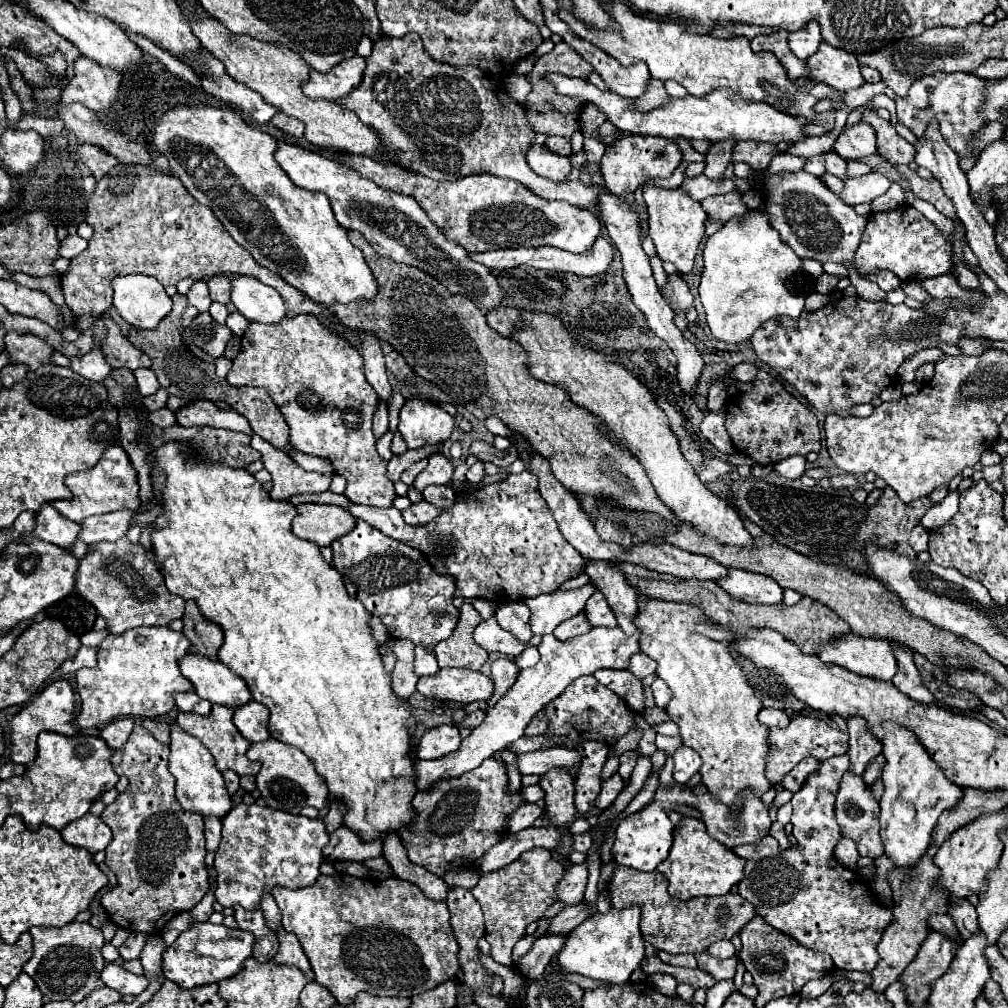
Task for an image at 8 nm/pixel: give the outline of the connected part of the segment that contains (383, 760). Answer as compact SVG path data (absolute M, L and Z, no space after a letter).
M166 441L164 445L160 445L154 451L154 457L150 459L150 467L156 473L164 473L164 477L166 477L164 487L160 489L164 513L160 513L160 517L154 521L154 531L150 533L152 551L156 555L156 565L162 571L166 587L170 593L180 595L186 601L194 599L200 613L206 617L206 621L222 627L226 637L224 637L224 643L218 651L218 659L224 665L228 665L236 675L246 679L246 683L252 691L252 699L256 699L258 703L262 703L270 709L268 729L270 729L272 737L286 743L286 745L298 747L312 761L316 773L320 773L326 779L326 785L330 789L330 799L340 799L342 803L348 805L344 825L352 827L358 835L362 835L364 841L376 839L384 831L396 831L398 827L406 825L414 817L414 811L410 805L410 801L414 797L414 769L412 769L414 759L408 755L410 753L410 735L416 727L412 709L406 701L398 699L392 693L390 673L384 671L378 643L372 639L370 629L368 629L368 619L372 615L366 613L364 605L358 599L350 599L350 595L344 589L342 575L330 563L324 561L318 545L304 541L292 533L292 519L296 515L296 505L292 505L290 501L274 501L270 497L270 493L262 487L262 483L254 475L250 475L246 469L232 469L224 463L208 463L202 459L198 459L198 463L196 463L196 459L192 459L192 455L190 455L190 447L186 441Z

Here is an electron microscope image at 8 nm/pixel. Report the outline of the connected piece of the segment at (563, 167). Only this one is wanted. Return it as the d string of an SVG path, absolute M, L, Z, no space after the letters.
M534 145L528 149L528 165L544 179L550 181L568 181L572 165L568 157L558 157L546 151L544 145Z

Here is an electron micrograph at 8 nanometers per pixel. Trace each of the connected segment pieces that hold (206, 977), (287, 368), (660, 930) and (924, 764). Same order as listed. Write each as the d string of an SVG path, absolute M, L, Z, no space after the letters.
M208 921L194 923L190 925L190 929L182 931L180 937L164 951L162 973L166 979L186 989L206 983L218 983L244 969L244 961L252 955L252 945L254 945L254 935L246 931L228 929L224 925L212 925Z
M312 315L284 317L278 323L250 323L242 335L238 357L226 375L226 381L234 387L262 387L268 391L276 407L282 411L288 427L292 445L308 455L324 457L332 463L334 471L346 479L344 495L352 503L370 507L392 507L396 499L394 483L386 477L386 463L376 453L376 437L372 435L372 417L378 409L378 395L364 377L362 355L344 339L330 333Z
M616 865L612 871L612 881L608 883L608 893L612 899L612 909L640 907L640 931L644 939L660 951L668 953L700 953L720 939L732 939L750 917L756 915L754 907L746 903L738 893L728 893L722 897L694 897L690 901L680 901L668 895L666 877L658 871L634 871L632 867Z
M892 725L882 745L886 767L882 773L884 795L880 799L880 837L884 843L884 855L894 867L904 869L906 879L910 879L912 869L930 847L930 833L936 819L944 809L950 809L960 801L962 789L942 775L914 733Z

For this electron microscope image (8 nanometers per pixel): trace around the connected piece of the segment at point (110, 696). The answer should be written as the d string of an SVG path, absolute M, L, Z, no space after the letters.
M168 625L164 627L134 627L124 635L108 635L106 641L98 647L98 665L96 669L80 669L76 673L76 691L82 699L82 711L76 717L80 727L96 727L108 723L116 717L158 717L166 715L174 707L176 691L192 691L194 685L180 673L178 659L188 653L190 641L182 631L174 631Z

